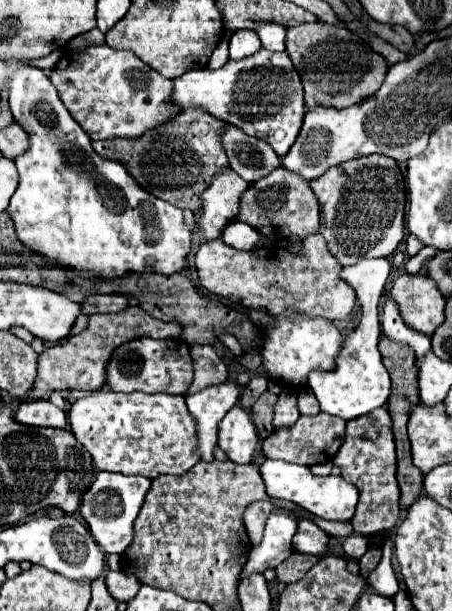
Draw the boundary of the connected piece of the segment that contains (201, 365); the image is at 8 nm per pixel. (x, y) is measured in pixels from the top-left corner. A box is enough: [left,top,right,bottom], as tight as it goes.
[189,346,227,394]

